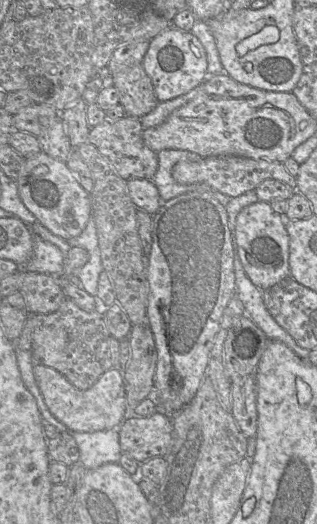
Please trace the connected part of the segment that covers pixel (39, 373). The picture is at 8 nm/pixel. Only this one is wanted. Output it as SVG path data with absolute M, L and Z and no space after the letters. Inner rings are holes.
M35 364L33 373L47 408L67 428L77 432L118 429L119 433L126 412L125 382L120 368L109 369L87 390L75 388L56 369L42 364Z

